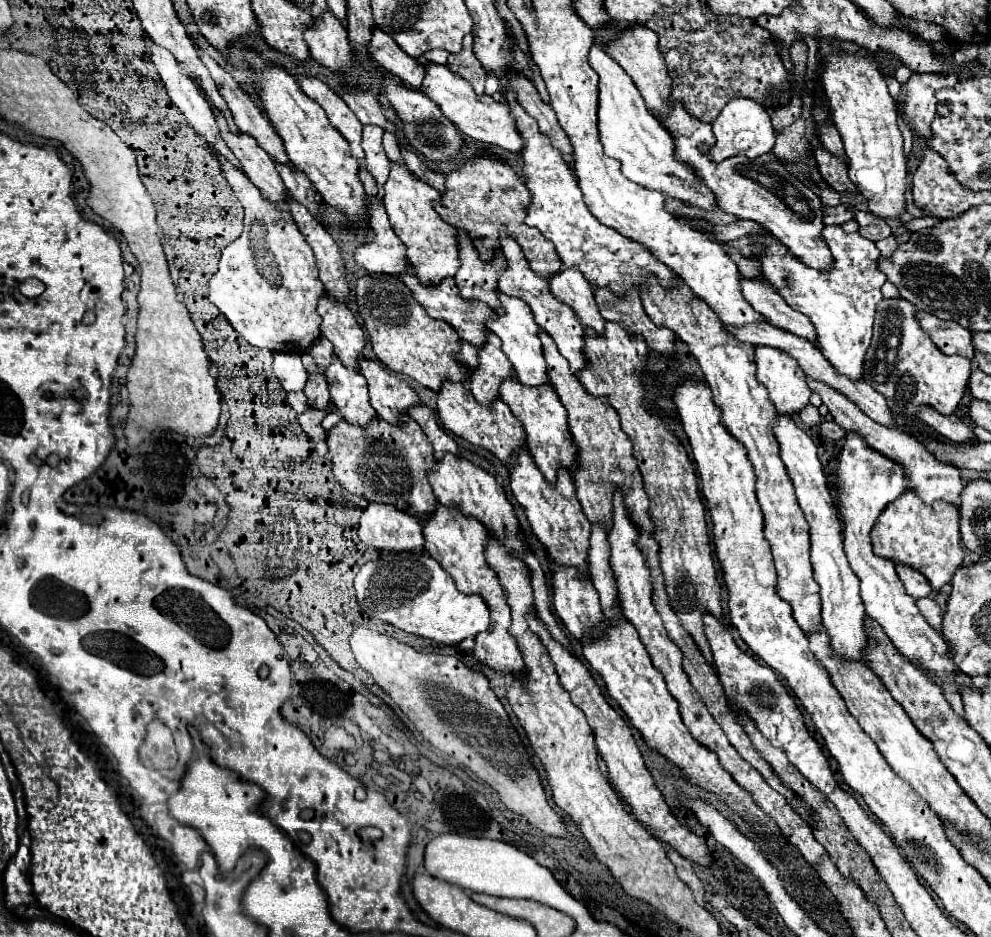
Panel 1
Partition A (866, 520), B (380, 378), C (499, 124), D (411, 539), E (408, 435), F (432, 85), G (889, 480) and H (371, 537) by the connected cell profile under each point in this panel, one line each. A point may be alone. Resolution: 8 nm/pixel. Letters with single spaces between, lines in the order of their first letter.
A G
B
C F
D H
E

